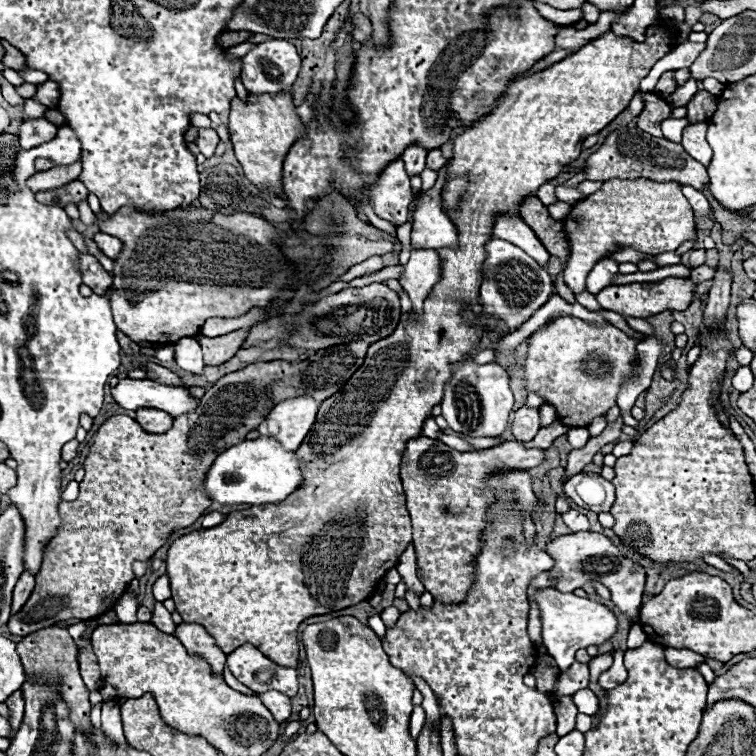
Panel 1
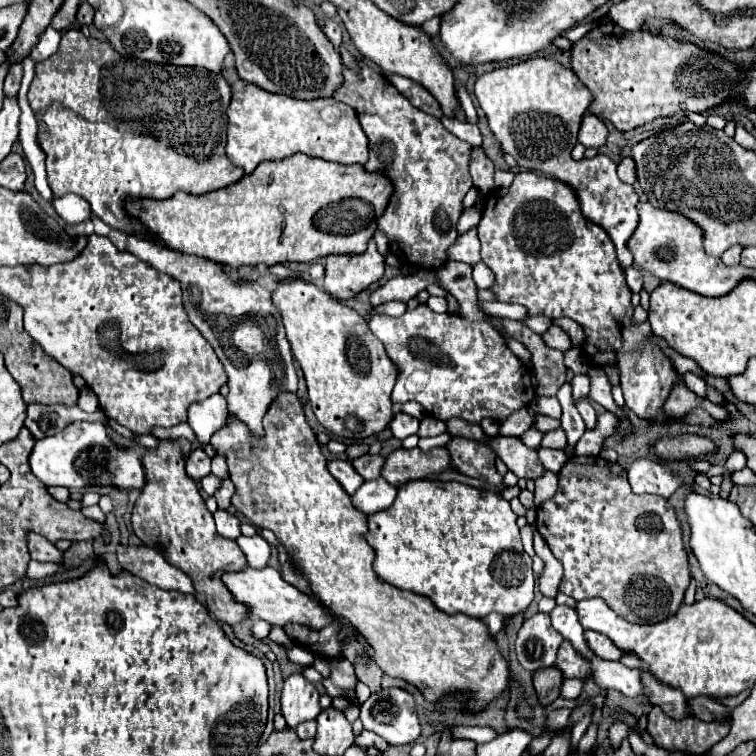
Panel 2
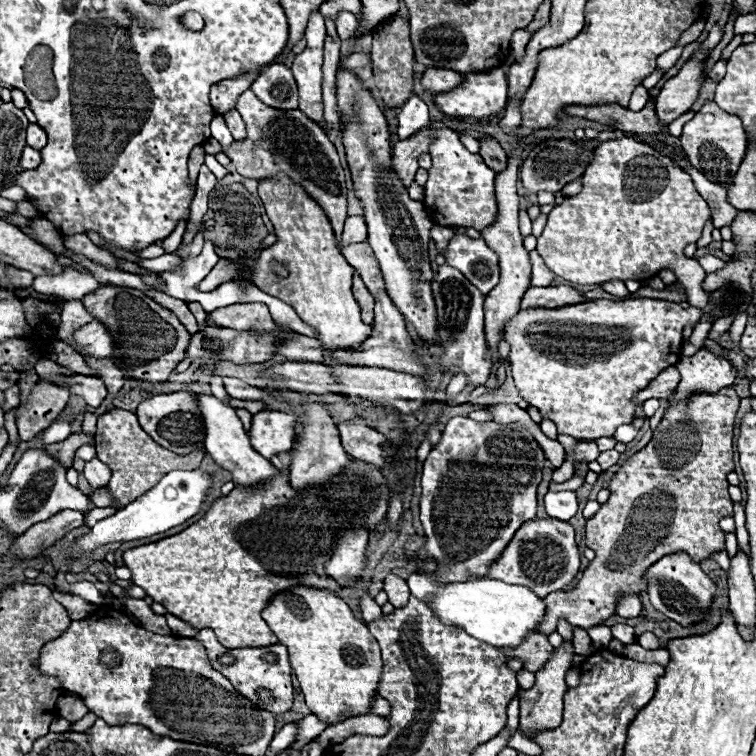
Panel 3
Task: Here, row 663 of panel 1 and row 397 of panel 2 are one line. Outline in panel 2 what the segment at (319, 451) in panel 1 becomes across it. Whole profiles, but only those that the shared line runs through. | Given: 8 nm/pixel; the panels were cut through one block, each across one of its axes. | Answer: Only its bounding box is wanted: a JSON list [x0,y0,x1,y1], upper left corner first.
[210,392,510,710]

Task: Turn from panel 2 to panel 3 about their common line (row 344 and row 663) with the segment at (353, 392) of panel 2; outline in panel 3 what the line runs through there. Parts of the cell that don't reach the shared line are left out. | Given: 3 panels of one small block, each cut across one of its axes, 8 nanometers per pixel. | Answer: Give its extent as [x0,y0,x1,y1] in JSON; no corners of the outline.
[262,586,382,726]

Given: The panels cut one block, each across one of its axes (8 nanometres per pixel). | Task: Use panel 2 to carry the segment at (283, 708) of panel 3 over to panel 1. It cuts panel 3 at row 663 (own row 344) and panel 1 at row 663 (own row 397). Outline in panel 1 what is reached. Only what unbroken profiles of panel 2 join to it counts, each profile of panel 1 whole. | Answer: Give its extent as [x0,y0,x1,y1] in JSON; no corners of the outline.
[226,644,298,698]

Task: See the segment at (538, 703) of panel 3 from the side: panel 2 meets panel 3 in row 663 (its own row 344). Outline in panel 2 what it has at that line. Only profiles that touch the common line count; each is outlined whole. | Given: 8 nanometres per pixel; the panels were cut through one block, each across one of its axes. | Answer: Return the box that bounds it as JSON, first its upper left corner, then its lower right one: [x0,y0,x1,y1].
[542,326,572,350]

